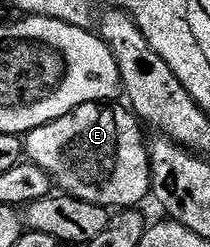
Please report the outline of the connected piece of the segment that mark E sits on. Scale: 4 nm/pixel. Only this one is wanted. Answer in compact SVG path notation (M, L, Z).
M101 103L85 104L80 106L76 110L72 110L68 114L64 114L60 118L56 118L52 122L48 122L44 126L39 128L33 128L31 132L25 133L24 136L24 152L27 157L33 163L39 164L42 169L50 175L50 179L54 181L55 185L65 195L75 196L77 200L83 200L84 202L92 202L93 204L99 204L105 208L111 210L121 210L123 208L133 208L141 205L141 200L145 196L149 197L152 192L152 177L150 174L150 150L148 147L148 140L142 137L142 131L144 131L143 125L140 123L137 116L129 107L123 106L123 108L114 108L118 106L103 106Z

